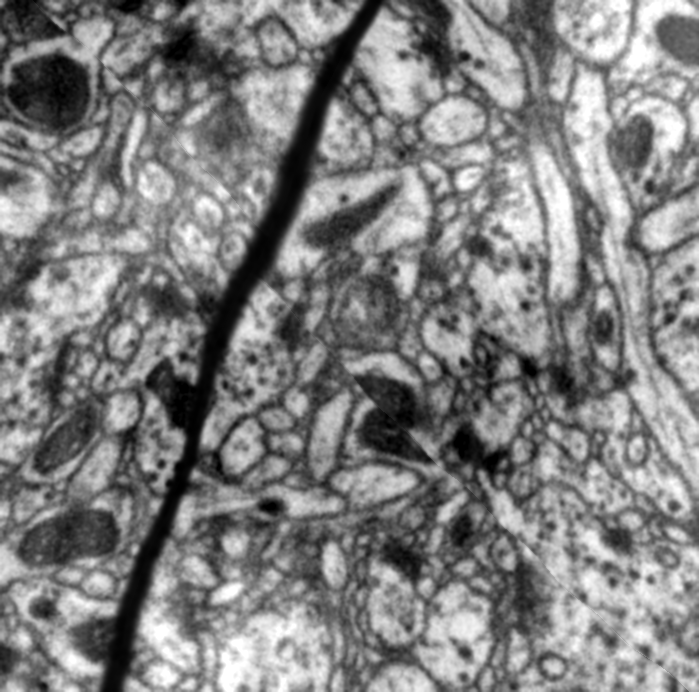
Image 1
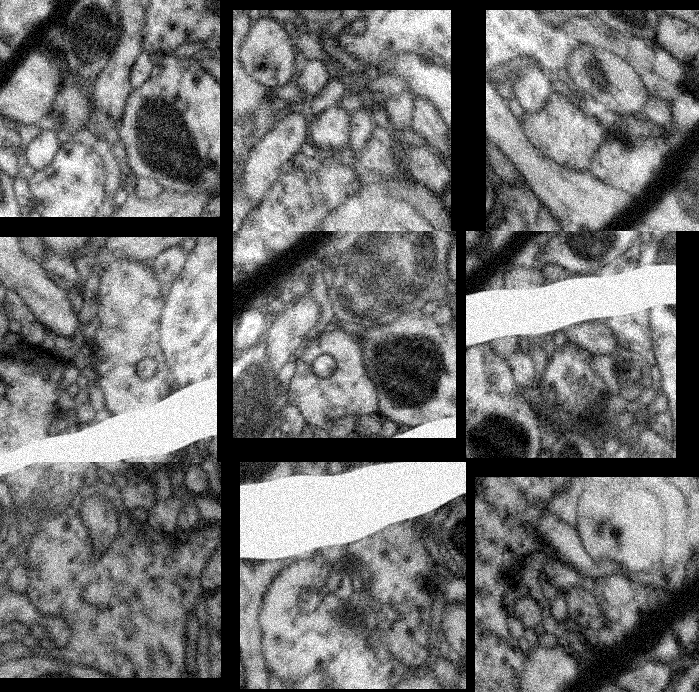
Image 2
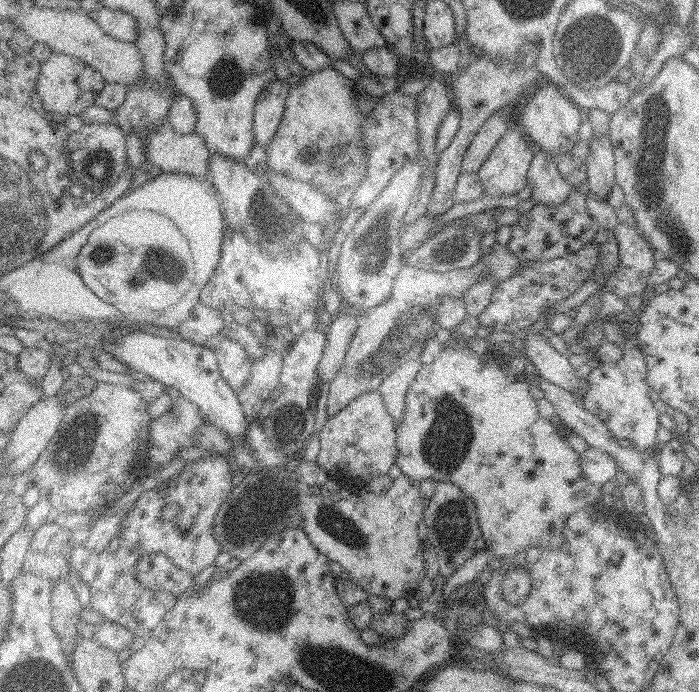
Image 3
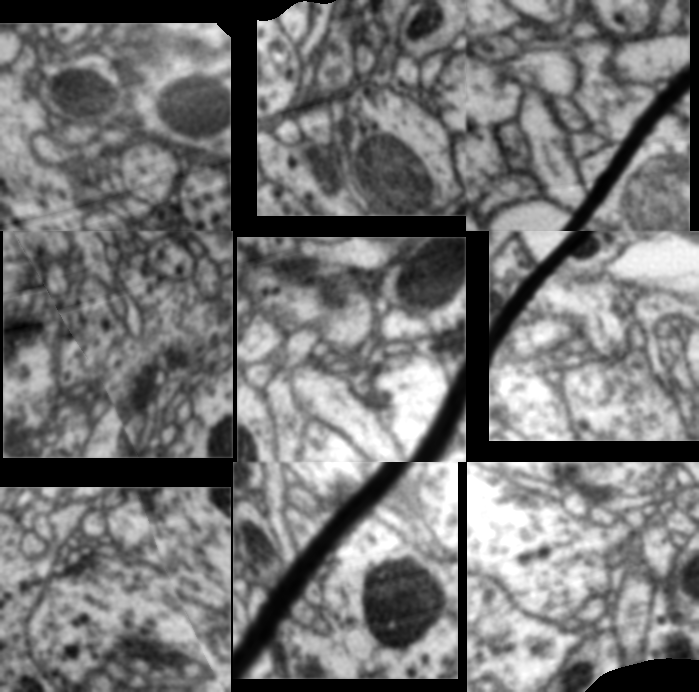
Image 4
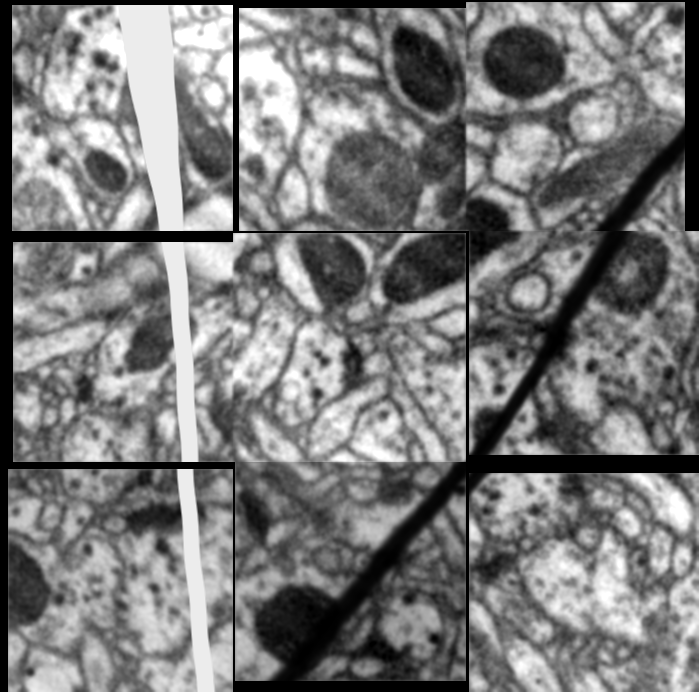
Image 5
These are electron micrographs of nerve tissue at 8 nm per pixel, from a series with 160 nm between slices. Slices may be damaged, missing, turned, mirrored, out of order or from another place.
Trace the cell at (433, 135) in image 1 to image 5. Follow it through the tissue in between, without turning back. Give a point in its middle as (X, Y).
(589, 122)

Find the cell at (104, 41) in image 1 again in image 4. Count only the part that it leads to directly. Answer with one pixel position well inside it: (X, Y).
(550, 71)

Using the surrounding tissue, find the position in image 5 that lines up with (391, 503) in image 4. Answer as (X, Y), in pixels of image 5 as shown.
(286, 527)

